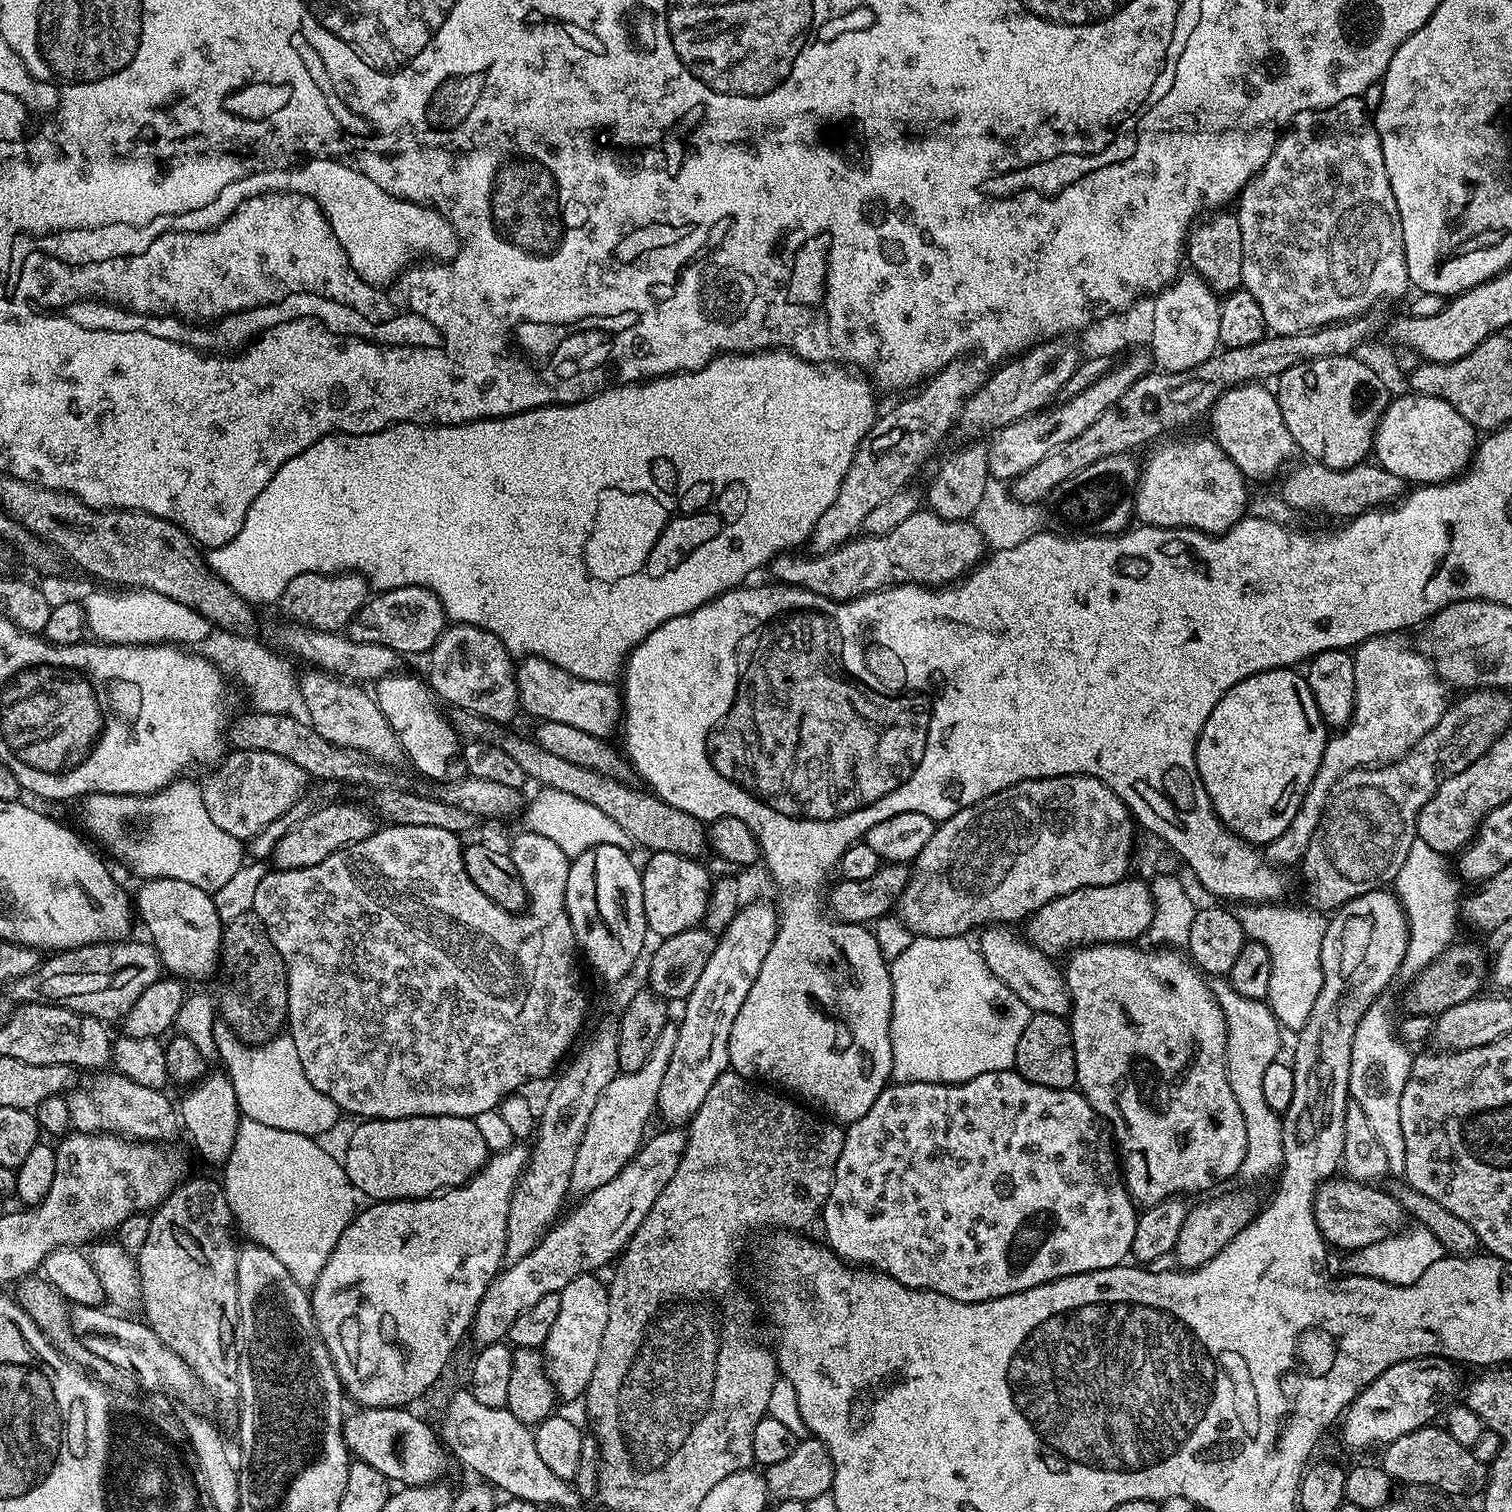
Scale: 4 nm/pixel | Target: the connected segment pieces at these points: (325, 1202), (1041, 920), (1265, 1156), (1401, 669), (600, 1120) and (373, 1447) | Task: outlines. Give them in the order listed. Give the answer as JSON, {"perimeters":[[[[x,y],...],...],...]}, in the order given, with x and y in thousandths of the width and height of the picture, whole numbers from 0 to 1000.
{"perimeters":[[[[209,757],[199,765],[190,765],[188,762],[166,765],[161,758],[157,758],[147,774],[147,785],[158,814],[159,812],[166,822],[176,824],[192,840],[192,845],[205,853],[213,843],[216,832],[224,824],[226,813],[231,811],[237,801],[237,789],[227,769]]],[[[744,581],[734,586],[718,586],[702,594],[692,597],[686,603],[679,606],[679,620],[690,630],[708,630],[722,624],[745,624],[751,623],[759,616],[763,607],[763,594],[761,587],[754,582]]],[[[802,646],[798,649],[799,653],[803,657],[812,679],[812,692],[810,694],[810,704],[819,729],[821,734],[821,742],[824,742],[824,766],[821,766],[819,778],[823,780],[833,780],[845,774],[849,769],[848,763],[847,736],[840,734],[837,726],[835,724],[835,713],[837,711],[837,705],[840,705],[847,698],[847,685],[848,681],[844,672],[835,661],[823,660],[813,652],[809,646]]],[[[926,419],[917,421],[907,421],[896,429],[894,437],[896,438],[896,448],[897,449],[897,461],[896,462],[896,472],[888,481],[886,482],[879,489],[874,499],[874,504],[870,510],[870,514],[868,516],[865,524],[861,528],[858,538],[853,543],[853,546],[843,557],[837,560],[837,568],[842,573],[850,573],[849,571],[859,572],[862,569],[864,562],[866,560],[866,554],[869,554],[869,549],[872,549],[872,544],[876,538],[876,534],[881,524],[881,521],[886,517],[892,511],[899,508],[906,508],[913,505],[920,505],[921,503],[927,501],[933,496],[956,472],[959,465],[958,453],[952,449],[947,437],[941,431],[933,429],[929,426],[929,421]]],[[[446,677],[440,678],[426,704],[419,709],[411,709],[406,716],[403,716],[403,718],[401,718],[401,721],[398,721],[393,735],[390,736],[390,742],[388,742],[382,763],[380,763],[380,774],[377,776],[377,786],[379,789],[388,790],[396,787],[396,784],[401,784],[401,782],[405,780],[423,761],[427,753],[426,745],[434,735],[435,721],[438,719],[440,705],[443,705],[443,697],[446,697],[448,682]]],[[[238,931],[228,937],[228,953],[235,966],[247,970],[258,980],[265,983],[287,981],[296,970],[297,964],[292,950],[278,937],[266,931]]]]}

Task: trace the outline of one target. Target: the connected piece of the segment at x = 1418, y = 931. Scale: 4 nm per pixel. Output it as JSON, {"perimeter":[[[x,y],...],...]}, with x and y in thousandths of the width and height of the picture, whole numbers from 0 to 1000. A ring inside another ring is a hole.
{"perimeter":[[[937,554],[921,584],[931,610],[931,625],[927,638],[928,645],[930,644],[931,647],[937,646],[952,630],[956,629],[962,624],[967,585],[956,569],[954,564],[946,562],[940,555]]]}

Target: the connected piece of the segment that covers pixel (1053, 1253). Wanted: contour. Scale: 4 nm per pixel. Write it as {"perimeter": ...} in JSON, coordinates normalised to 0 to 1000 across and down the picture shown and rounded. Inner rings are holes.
{"perimeter":[[[671,708],[647,710],[647,713],[642,713],[638,717],[588,716],[583,724],[581,724],[581,729],[578,729],[578,731],[575,731],[567,742],[560,744],[550,786],[544,800],[545,820],[556,833],[564,837],[585,841],[589,845],[603,852],[620,854],[626,858],[642,862],[673,856],[676,853],[716,841],[741,838],[749,827],[752,804],[752,797],[743,783],[739,760],[733,741],[723,734],[721,729],[718,729],[717,724],[711,719],[687,718]]]}

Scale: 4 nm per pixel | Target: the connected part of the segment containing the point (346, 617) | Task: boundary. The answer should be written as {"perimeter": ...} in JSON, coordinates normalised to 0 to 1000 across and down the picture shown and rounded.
{"perimeter":[[[203,378],[197,380],[185,394],[184,401],[190,407],[191,411],[210,415],[214,418],[229,416],[230,412],[237,406],[245,393],[245,387],[238,379]]]}

